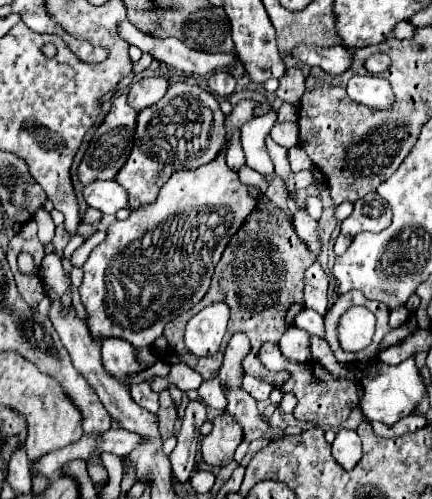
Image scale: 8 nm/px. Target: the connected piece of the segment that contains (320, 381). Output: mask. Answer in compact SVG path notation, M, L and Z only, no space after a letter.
M287 360L287 368L285 368L291 376L289 380L281 386L283 392L293 392L297 396L297 406L293 410L293 416L301 422L309 422L317 428L339 428L347 416L351 414L351 410L357 406L359 394L357 394L357 386L353 380L349 378L341 378L341 376L333 376L331 372L327 372L321 364L317 362L289 362Z

